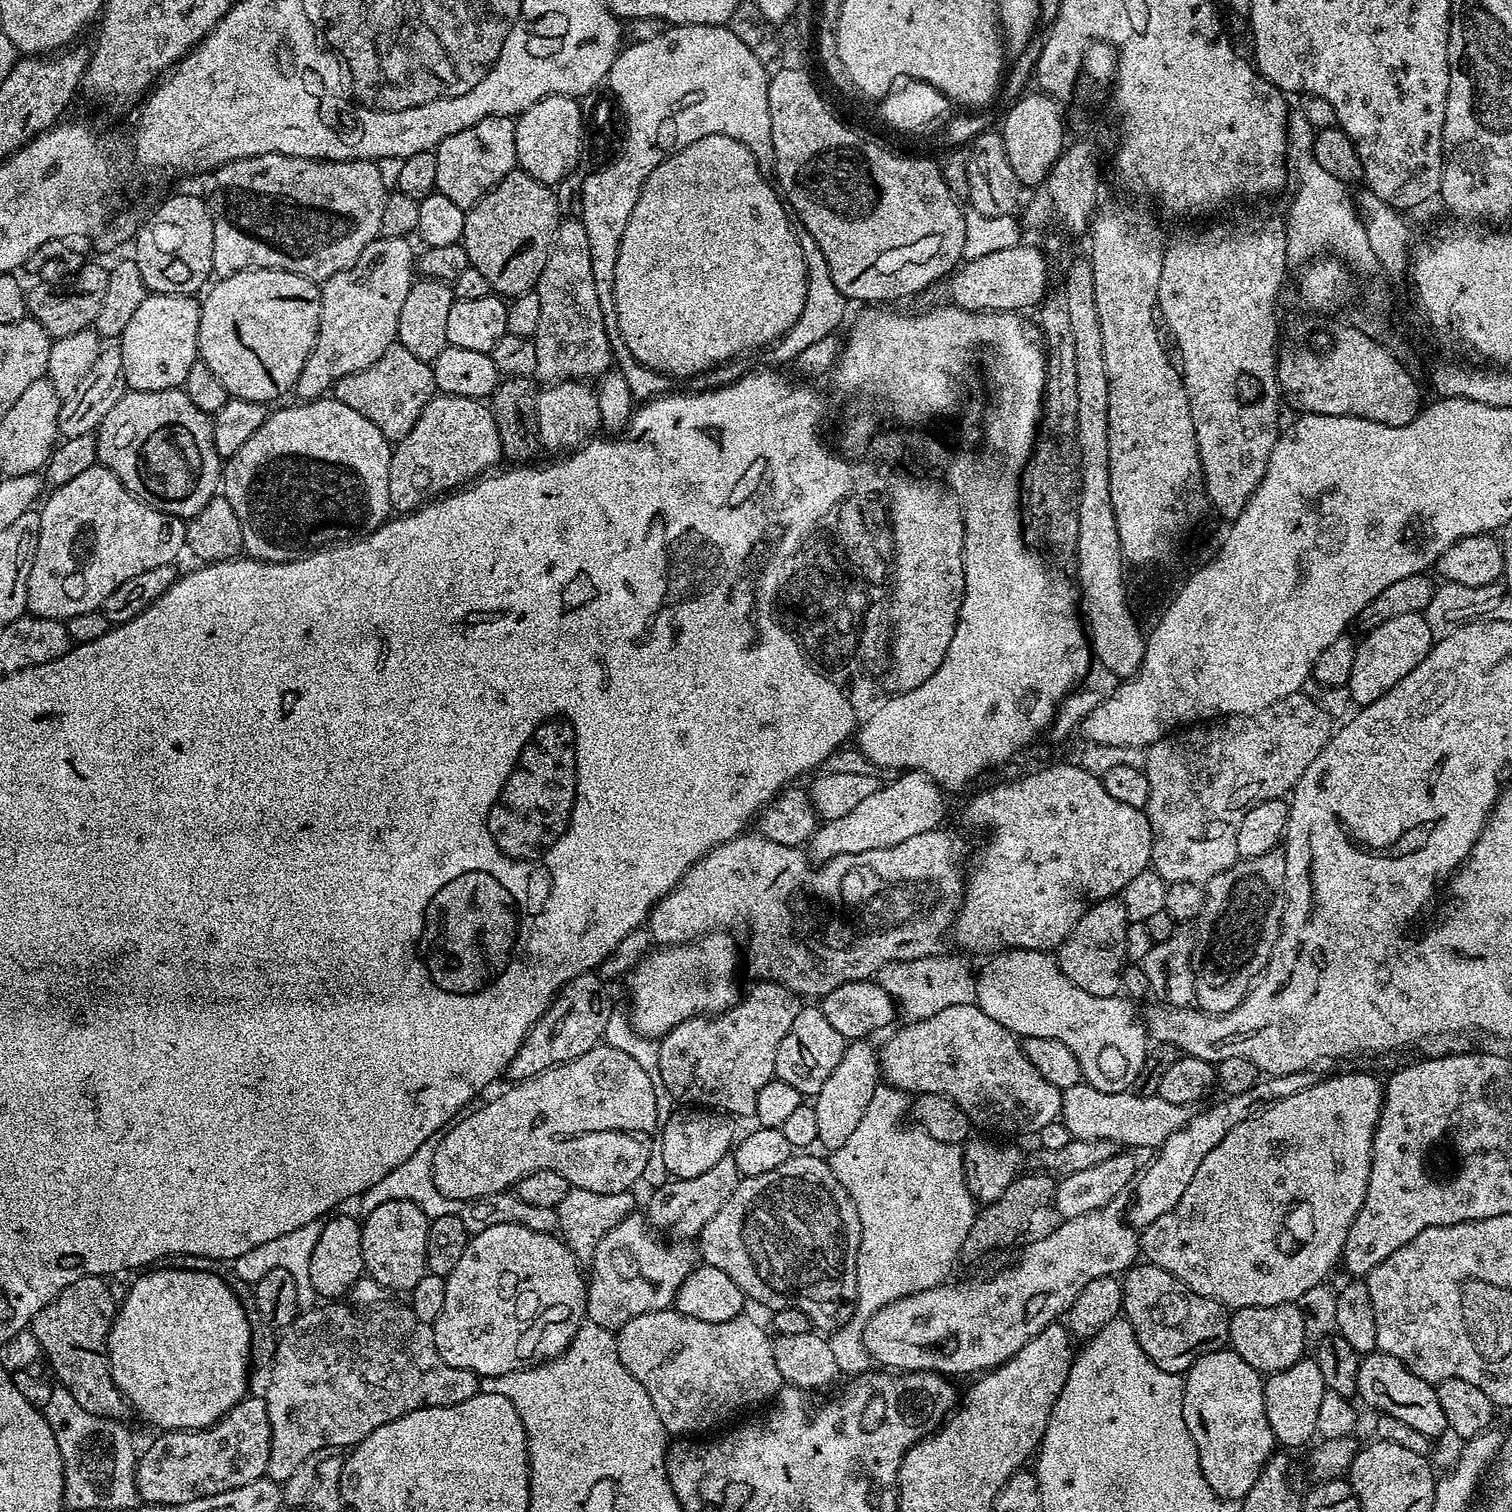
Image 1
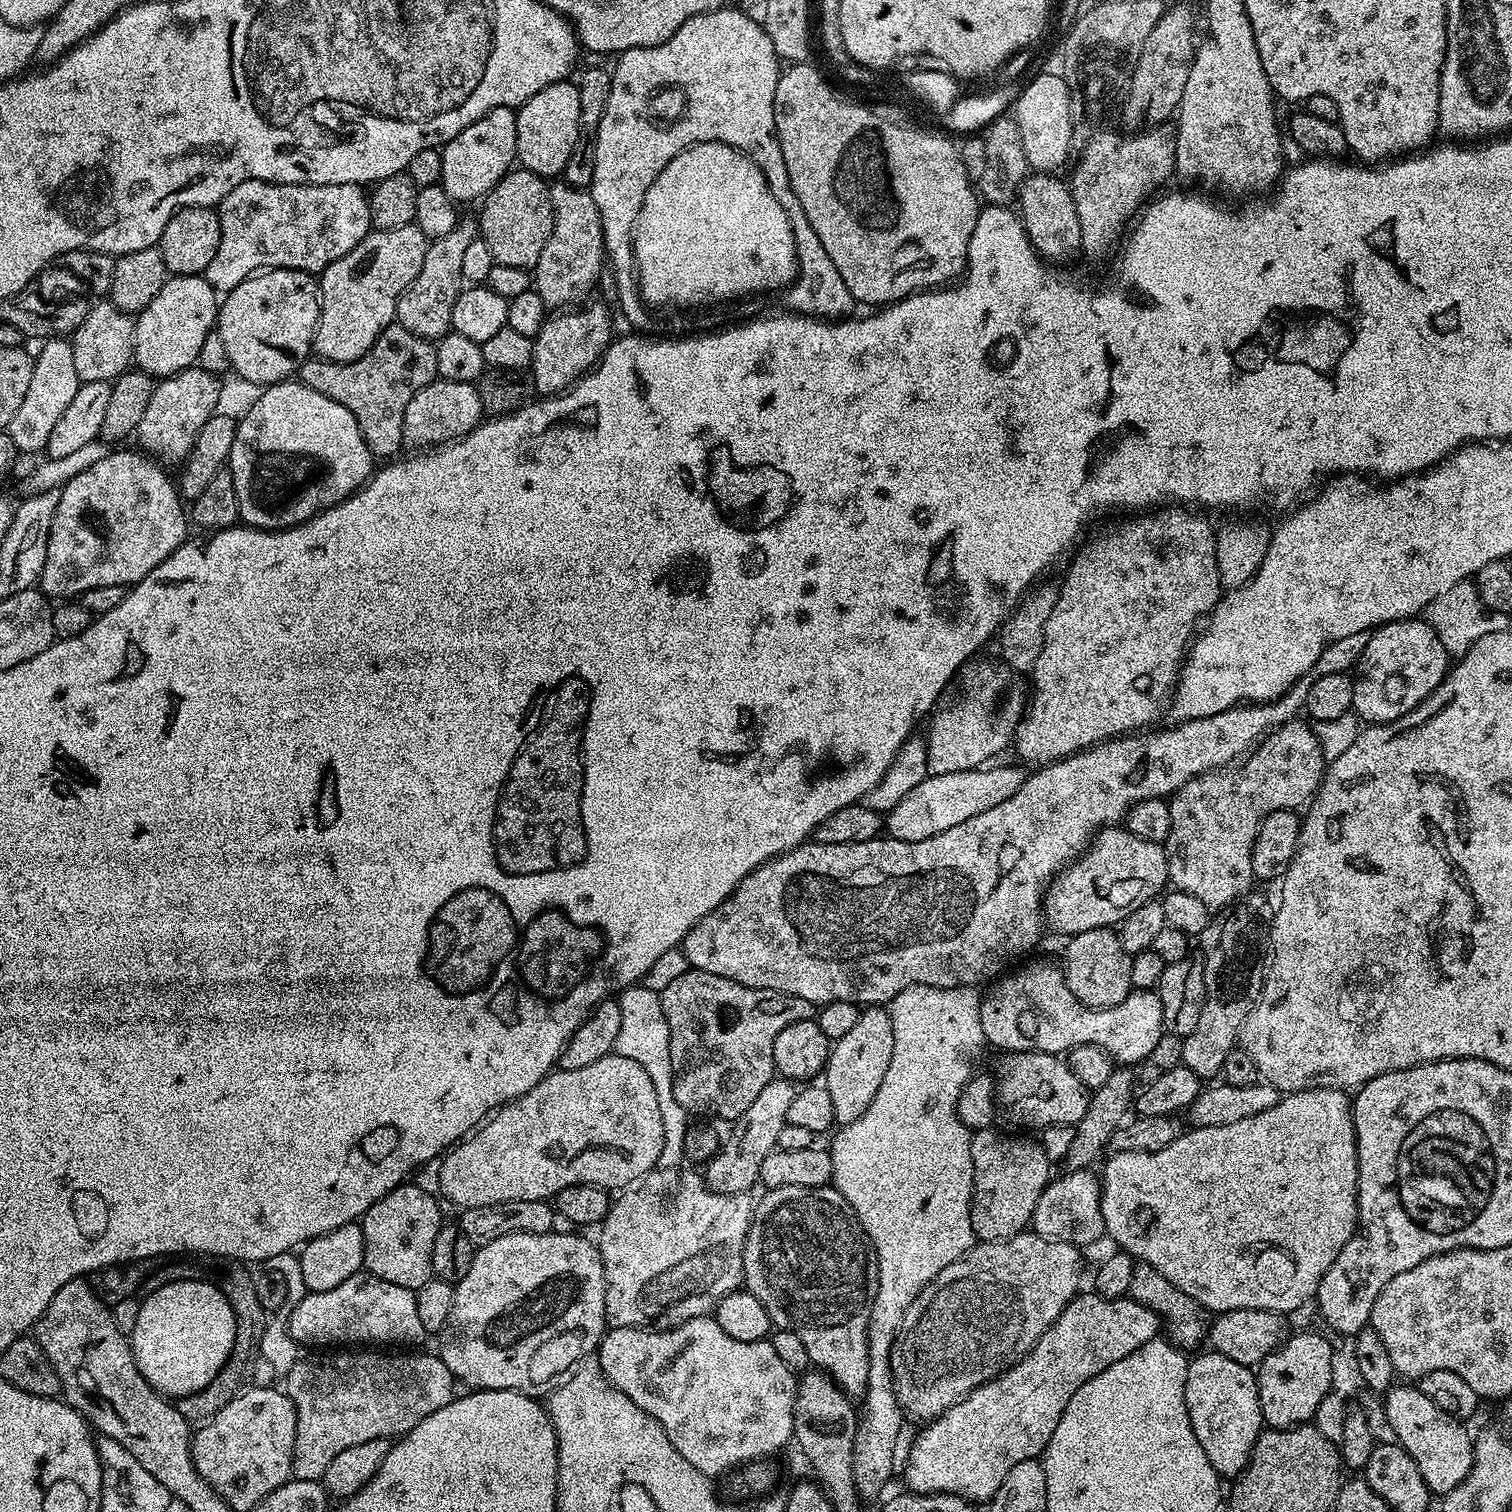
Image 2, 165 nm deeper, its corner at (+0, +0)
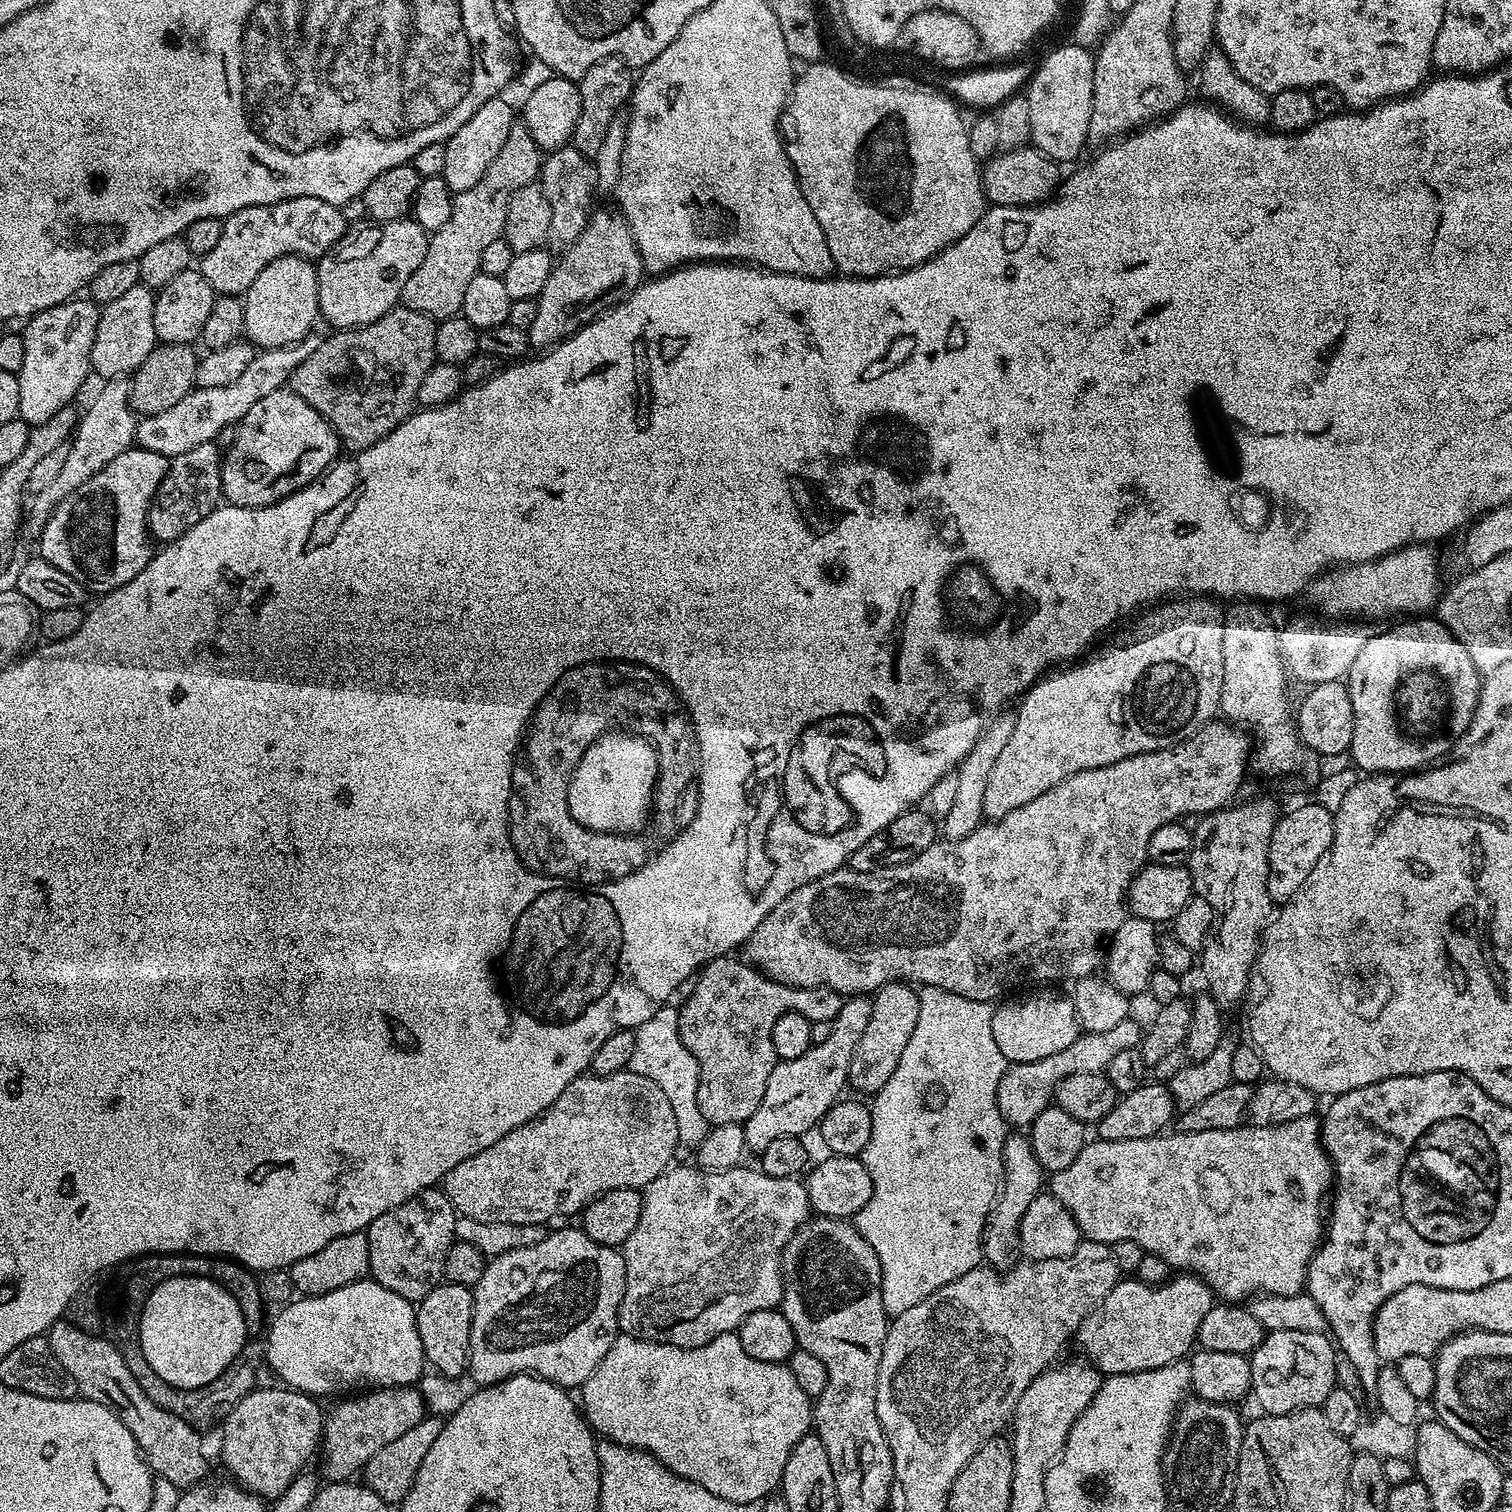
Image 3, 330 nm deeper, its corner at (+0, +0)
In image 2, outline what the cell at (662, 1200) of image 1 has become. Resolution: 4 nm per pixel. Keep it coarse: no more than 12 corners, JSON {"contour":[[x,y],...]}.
{"contour":[[773,1078],[729,1127],[704,1177],[742,1193],[775,1151],[795,1085]]}

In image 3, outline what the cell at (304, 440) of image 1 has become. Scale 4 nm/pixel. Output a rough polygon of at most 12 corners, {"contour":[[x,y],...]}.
{"contour":[[298,394],[246,410],[223,499],[270,506],[336,463],[340,440]]}

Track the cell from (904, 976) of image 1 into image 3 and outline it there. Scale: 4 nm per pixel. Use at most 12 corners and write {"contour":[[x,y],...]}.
{"contour":[[919,989],[854,1223],[889,1318],[981,1267],[993,1005]]}

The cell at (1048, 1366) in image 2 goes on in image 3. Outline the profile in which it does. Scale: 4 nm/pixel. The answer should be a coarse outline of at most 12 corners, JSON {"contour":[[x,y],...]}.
{"contour":[[1121,1278],[1074,1344],[1104,1376],[1193,1351],[1212,1289]]}

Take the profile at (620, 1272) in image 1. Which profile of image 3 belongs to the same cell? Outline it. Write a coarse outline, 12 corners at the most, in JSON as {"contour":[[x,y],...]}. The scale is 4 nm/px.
{"contour":[[669,1167],[620,1332],[679,1348],[779,1309],[807,1187]]}

